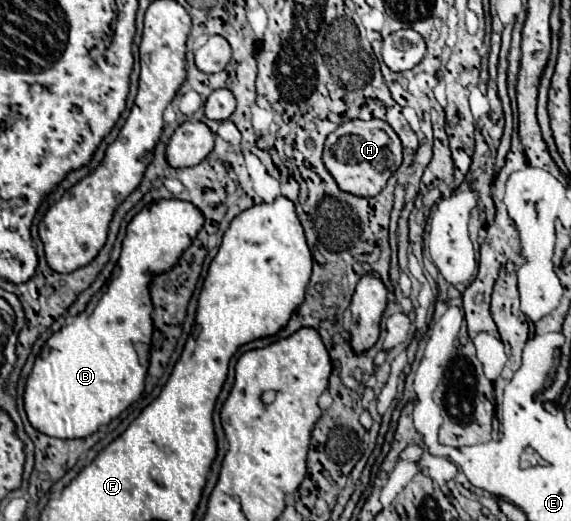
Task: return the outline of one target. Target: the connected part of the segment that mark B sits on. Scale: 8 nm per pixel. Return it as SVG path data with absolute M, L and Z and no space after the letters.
M177 198L157 200L133 216L119 256L121 272L89 300L77 322L55 332L35 358L23 394L23 408L35 430L63 440L85 438L141 396L147 370L139 362L135 344L151 342L153 304L147 286L153 270L169 270L179 260L201 226L201 212Z

